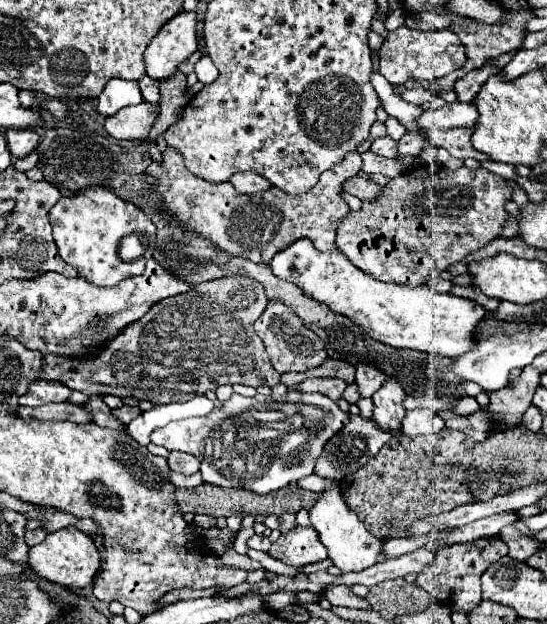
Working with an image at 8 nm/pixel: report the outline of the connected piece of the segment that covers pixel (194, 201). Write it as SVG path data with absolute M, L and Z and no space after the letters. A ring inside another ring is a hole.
M167 148L163 154L163 164L151 164L151 178L157 180L155 186L143 178L135 178L113 192L125 202L133 202L133 196L147 200L151 210L165 216L169 222L179 222L185 232L195 232L209 240L215 250L225 252L229 258L247 258L255 264L269 264L277 252L285 250L301 238L311 240L317 250L337 250L335 232L339 222L349 212L347 202L341 198L343 184L361 172L361 164L361 156L353 152L347 160L321 174L317 186L301 196L289 196L275 186L257 194L241 194L229 182L209 184L197 178L187 170L183 158ZM153 188L157 196L155 200L149 196Z

